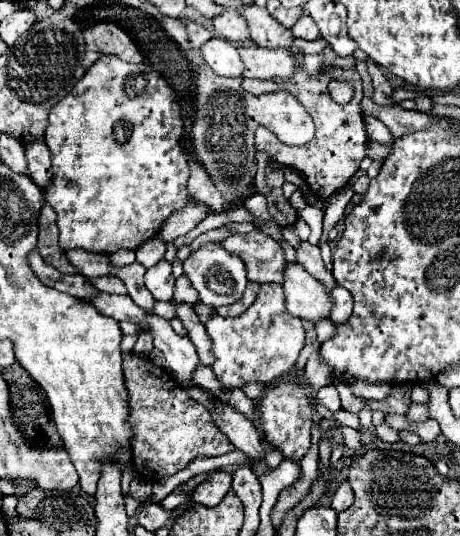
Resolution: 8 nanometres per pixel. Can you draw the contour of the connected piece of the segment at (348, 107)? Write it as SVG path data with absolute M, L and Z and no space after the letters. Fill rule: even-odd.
M297 55L297 73L291 77L291 79L269 79L269 81L261 81L261 79L243 79L243 89L253 93L255 96L265 95L265 93L275 93L279 89L283 91L289 91L293 97L297 97L301 101L301 105L307 109L307 113L313 117L313 123L317 127L317 133L315 137L301 145L301 147L295 147L295 145L285 145L277 139L277 135L273 131L269 131L267 127L259 127L255 131L255 147L257 151L265 149L269 153L269 159L271 161L277 161L281 165L287 165L287 167L293 167L297 169L307 185L311 187L311 191L321 197L321 199L327 199L331 197L337 189L345 187L349 183L349 179L357 173L361 161L365 159L365 147L367 147L367 133L365 133L365 121L363 121L363 113L359 109L359 101L363 97L363 91L361 91L361 79L355 71L343 71L343 69L335 69L329 73L317 73L313 77L307 77L303 73L303 57ZM331 79L343 79L343 81L349 81L353 83L353 89L355 89L355 95L349 103L345 105L339 105L333 101L333 97L329 95L329 81Z

